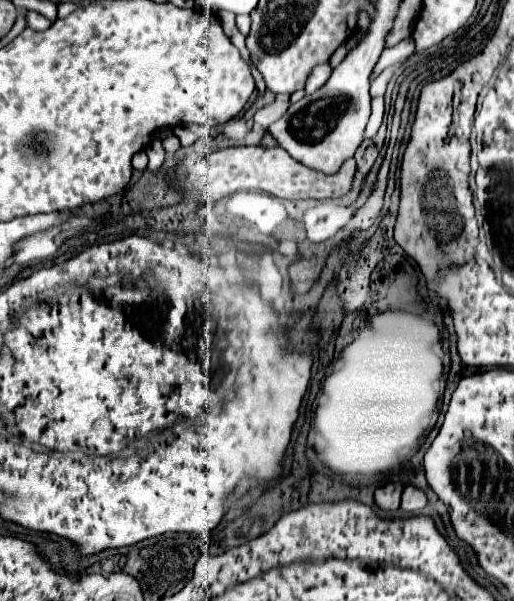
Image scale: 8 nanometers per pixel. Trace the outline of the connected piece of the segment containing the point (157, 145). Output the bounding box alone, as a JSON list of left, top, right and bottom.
[146,138,164,174]

